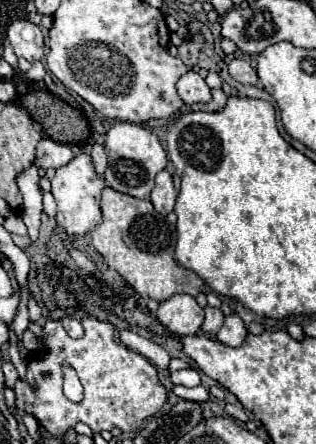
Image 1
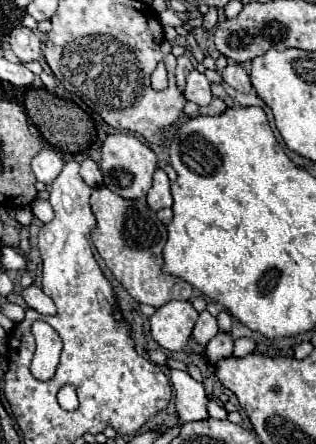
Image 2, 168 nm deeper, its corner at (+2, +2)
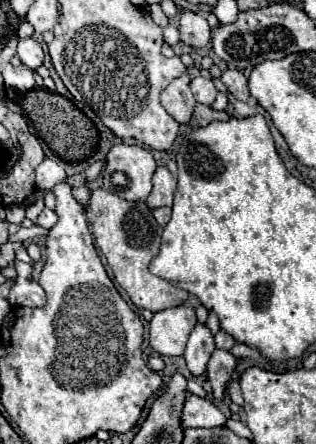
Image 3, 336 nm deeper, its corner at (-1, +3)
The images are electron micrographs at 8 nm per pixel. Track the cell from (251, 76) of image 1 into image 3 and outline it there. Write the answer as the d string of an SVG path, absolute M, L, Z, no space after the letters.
M228 68L226 72L222 72L220 80L226 84L228 92L234 94L238 100L246 102L246 100L250 98L250 92L248 92L248 80L246 80L246 76L244 76L240 70L230 70L230 68Z

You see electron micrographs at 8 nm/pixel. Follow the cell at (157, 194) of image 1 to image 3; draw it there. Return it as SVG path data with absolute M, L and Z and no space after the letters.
M160 166L154 172L154 188L146 200L148 208L160 208L160 206L172 206L174 190L176 190L176 178L168 172L168 168Z

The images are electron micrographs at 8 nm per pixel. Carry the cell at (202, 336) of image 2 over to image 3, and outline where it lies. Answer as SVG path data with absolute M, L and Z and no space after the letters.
M196 324L190 338L188 338L188 346L184 352L186 358L186 366L194 376L200 376L206 372L206 364L214 352L214 334L210 332L210 328L206 324Z

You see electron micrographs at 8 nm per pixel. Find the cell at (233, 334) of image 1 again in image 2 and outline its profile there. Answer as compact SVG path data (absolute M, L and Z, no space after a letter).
M217 333L217 335L209 341L209 345L205 347L203 359L205 359L207 363L217 363L217 361L229 357L231 351L233 351L233 339L231 339L231 335L227 335L227 333Z

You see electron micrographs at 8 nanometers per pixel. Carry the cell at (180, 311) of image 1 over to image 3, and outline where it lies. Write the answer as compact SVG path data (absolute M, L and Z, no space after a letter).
M188 306L156 312L150 320L150 346L162 356L182 356L196 322L196 312Z

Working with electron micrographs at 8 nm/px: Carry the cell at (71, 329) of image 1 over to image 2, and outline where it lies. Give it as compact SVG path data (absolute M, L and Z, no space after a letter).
M37 285L23 287L23 289L21 289L21 297L25 299L25 303L27 303L31 309L37 309L41 315L53 315L53 313L55 313L53 301L51 301Z

